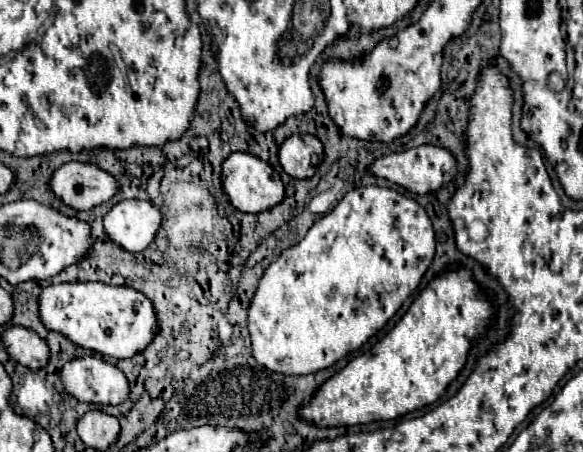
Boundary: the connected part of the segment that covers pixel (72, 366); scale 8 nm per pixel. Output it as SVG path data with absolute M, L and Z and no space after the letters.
M96 357L72 359L62 367L64 389L78 401L118 405L130 395L126 375L112 363Z

